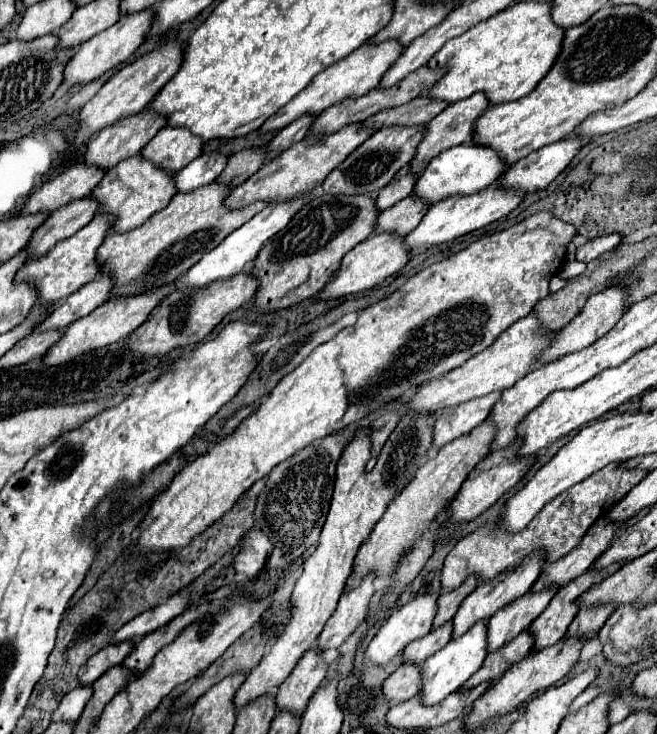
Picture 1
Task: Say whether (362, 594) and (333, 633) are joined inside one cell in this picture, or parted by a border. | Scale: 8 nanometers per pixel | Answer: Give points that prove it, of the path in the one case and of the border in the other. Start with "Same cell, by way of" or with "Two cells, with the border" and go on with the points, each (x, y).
Same cell, by way of (345, 629)

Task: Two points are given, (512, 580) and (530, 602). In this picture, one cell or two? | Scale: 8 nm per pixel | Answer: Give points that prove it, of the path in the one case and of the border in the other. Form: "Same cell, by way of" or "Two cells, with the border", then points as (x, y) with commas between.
Two cells, with the border (487, 623), (498, 610), (514, 603), (519, 597), (530, 592)

